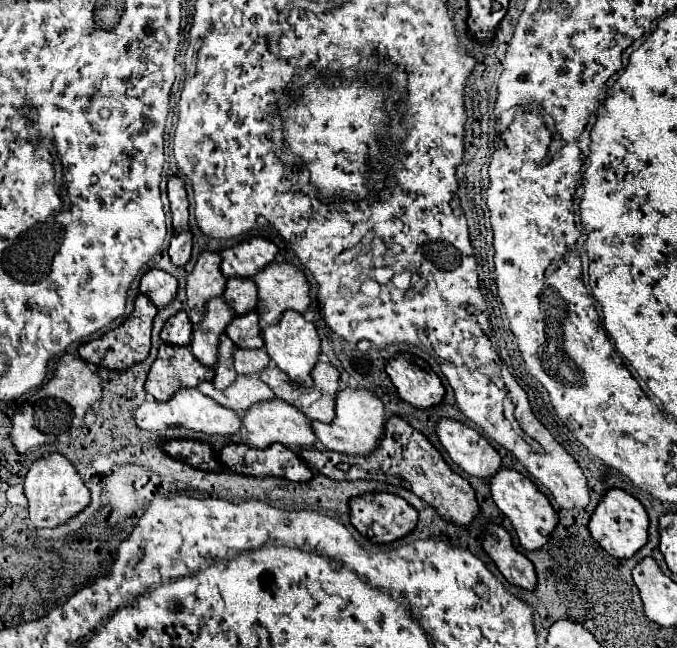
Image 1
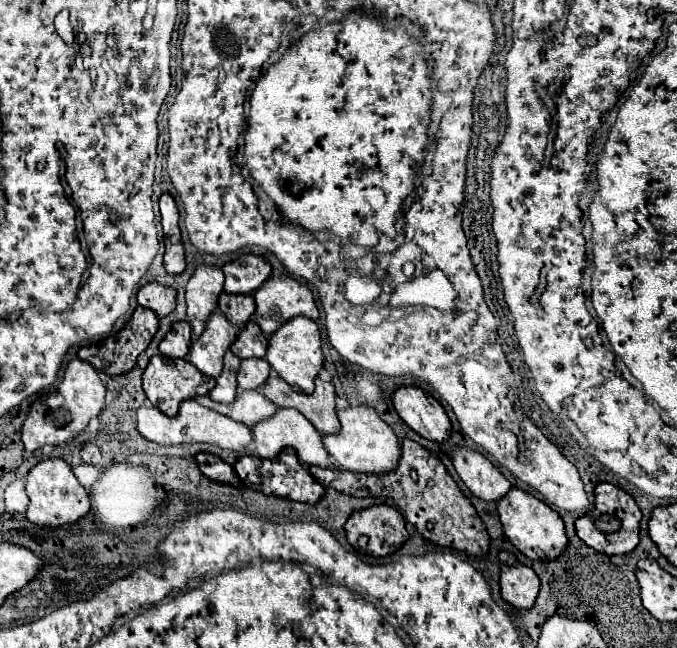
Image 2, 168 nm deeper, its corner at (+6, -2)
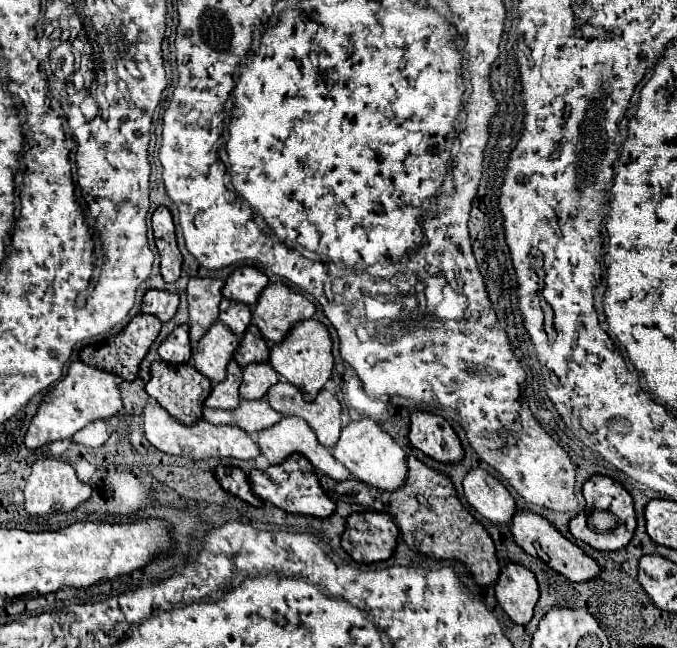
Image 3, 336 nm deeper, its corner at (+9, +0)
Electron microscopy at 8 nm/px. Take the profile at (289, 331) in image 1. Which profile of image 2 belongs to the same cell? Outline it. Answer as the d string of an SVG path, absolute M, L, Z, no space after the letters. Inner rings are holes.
M292 318L292 320L288 320L268 340L266 360L294 390L302 390L304 394L312 394L314 392L314 378L318 376L318 372L324 366L322 340L320 340L318 324L310 318Z

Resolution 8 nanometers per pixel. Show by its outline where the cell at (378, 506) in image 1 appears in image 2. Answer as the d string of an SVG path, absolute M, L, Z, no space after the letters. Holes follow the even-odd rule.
M386 504L358 510L346 522L346 538L356 550L360 536L368 536L366 554L388 556L408 540L406 520L396 508Z

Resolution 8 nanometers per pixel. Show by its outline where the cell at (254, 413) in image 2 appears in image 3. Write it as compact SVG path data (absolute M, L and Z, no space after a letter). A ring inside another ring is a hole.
M261 398L261 400L243 400L233 410L213 410L203 406L203 418L213 424L235 424L243 428L247 434L253 434L273 426L283 416L275 412L265 398Z

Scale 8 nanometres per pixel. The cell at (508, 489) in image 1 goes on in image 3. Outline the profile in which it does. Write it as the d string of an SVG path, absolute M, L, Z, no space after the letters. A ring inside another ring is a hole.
M517 510L515 516L513 516L513 520L511 520L511 524L509 524L509 530L511 530L515 542L517 542L527 554L537 556L537 558L541 558L541 554L545 554L547 564L549 564L555 572L563 574L563 576L569 578L569 580L583 582L583 580L591 580L591 578L595 578L595 576L599 574L599 566L597 566L579 546L575 546L573 542L569 542L547 518L535 514L535 512L531 512L531 510Z

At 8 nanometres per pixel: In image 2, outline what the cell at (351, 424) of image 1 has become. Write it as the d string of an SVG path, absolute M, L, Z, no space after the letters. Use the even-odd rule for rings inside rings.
M348 406L338 412L342 432L336 436L324 436L324 448L336 460L342 470L350 472L366 472L366 474L386 474L396 470L396 464L402 456L400 440L394 430L368 406Z

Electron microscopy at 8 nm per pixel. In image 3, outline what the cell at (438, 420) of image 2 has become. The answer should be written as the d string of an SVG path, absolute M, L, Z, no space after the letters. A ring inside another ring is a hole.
M425 410L411 412L409 440L415 448L439 462L459 462L463 458L461 442L443 416Z

